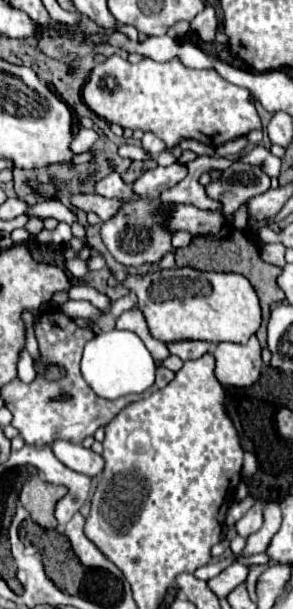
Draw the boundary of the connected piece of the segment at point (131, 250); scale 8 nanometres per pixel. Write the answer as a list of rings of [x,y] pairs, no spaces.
[[[179,164],[157,166],[147,170],[141,178],[131,184],[137,200],[121,200],[119,212],[101,224],[101,240],[113,258],[125,266],[141,266],[141,264],[159,264],[161,258],[173,250],[171,238],[173,232],[167,228],[169,212],[163,206],[157,206],[157,194],[173,188],[187,176],[187,170]]]

